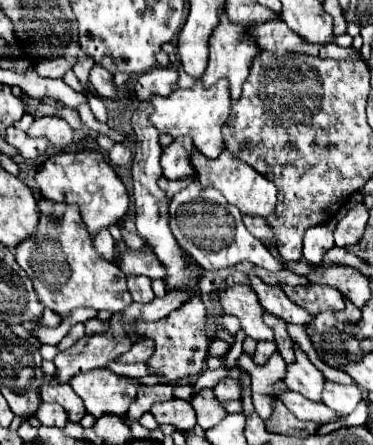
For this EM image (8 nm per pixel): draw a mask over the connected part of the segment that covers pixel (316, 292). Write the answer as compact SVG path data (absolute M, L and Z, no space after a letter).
M300 285L300 287L282 287L282 291L290 297L290 301L298 303L298 307L310 313L322 313L328 309L344 309L344 299L338 289L328 285Z

